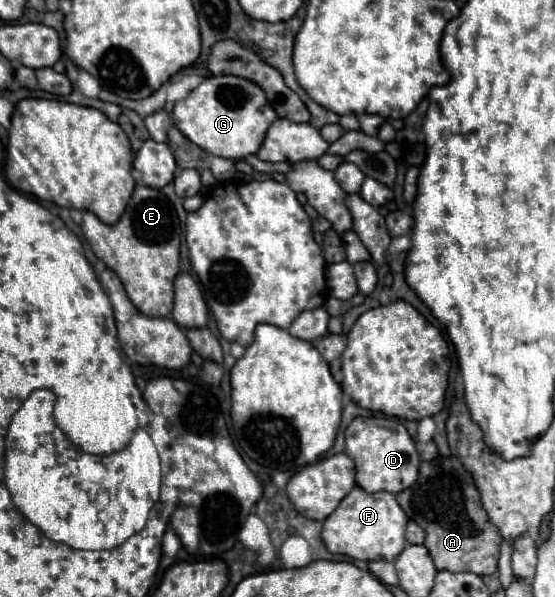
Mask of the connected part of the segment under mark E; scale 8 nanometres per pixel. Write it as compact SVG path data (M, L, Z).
M137 185L117 225L105 225L93 213L85 211L81 229L97 259L119 275L131 303L141 313L149 317L165 317L171 313L175 295L173 281L179 275L181 227L171 201L161 191Z

